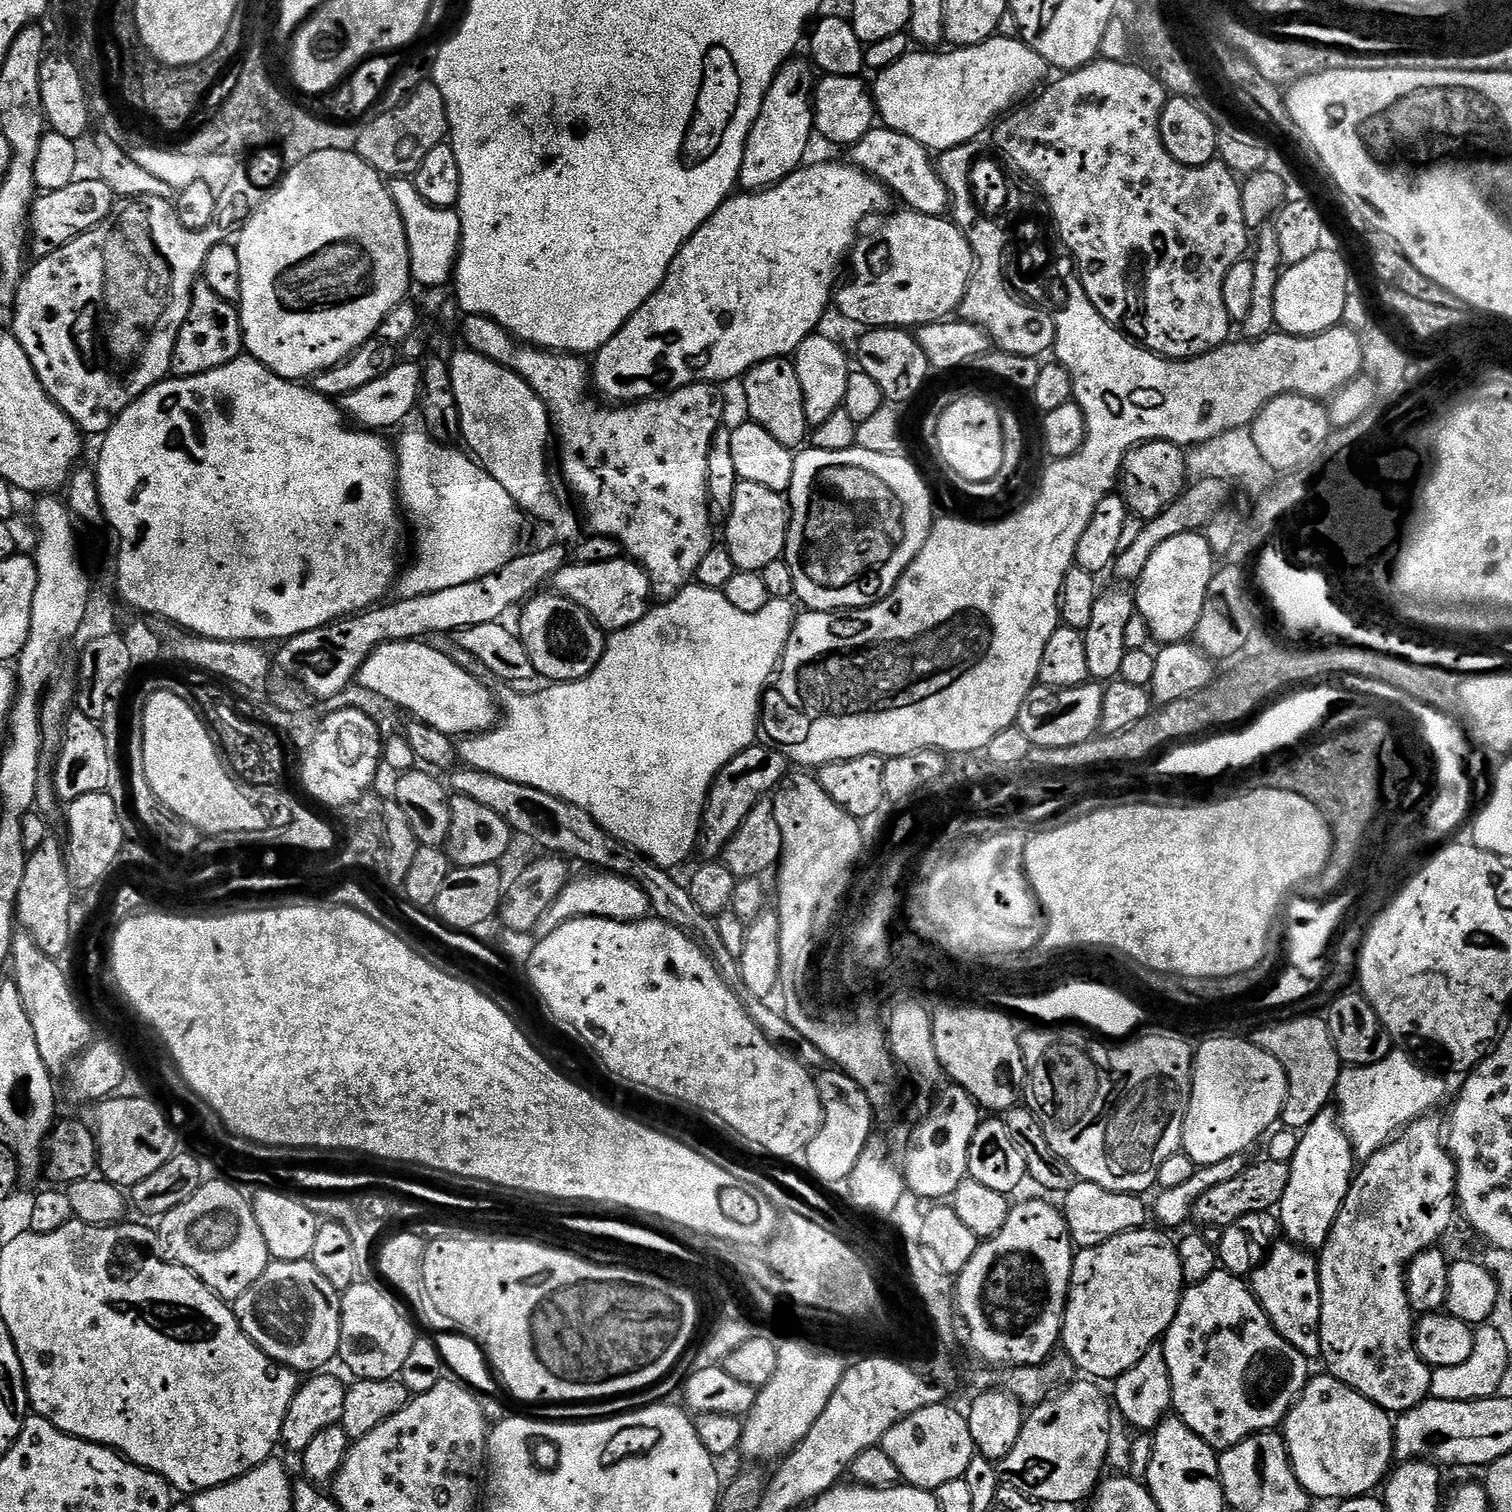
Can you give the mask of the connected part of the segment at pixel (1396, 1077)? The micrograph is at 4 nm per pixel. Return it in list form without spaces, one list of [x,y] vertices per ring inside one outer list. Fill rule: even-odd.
[[[1393,1050],[1386,1058],[1361,1068],[1348,1066],[1334,1085],[1334,1104],[1338,1109],[1340,1125],[1344,1128],[1357,1161],[1363,1162],[1371,1158],[1379,1148],[1384,1147],[1393,1136],[1404,1131],[1415,1120],[1427,1117],[1428,1112],[1444,1096],[1444,1084],[1435,1071],[1421,1066],[1409,1053],[1403,1050]]]

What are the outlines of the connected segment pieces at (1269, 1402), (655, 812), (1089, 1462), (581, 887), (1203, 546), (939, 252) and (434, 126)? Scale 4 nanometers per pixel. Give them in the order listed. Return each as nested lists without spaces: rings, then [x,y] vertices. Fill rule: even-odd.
[[[1225,1270],[1210,1274],[1206,1282],[1185,1287],[1174,1322],[1164,1333],[1162,1343],[1172,1383],[1172,1412],[1198,1438],[1217,1450],[1232,1448],[1254,1432],[1279,1429],[1310,1379],[1309,1357],[1294,1350],[1278,1334],[1251,1287],[1241,1277]]]
[[[692,582],[692,583],[689,583],[689,585],[688,585],[688,587],[686,587],[686,588],[683,588],[683,590],[681,590],[681,591],[680,591],[680,593],[678,593],[678,594],[677,594],[677,596],[674,596],[674,597],[672,597],[672,599],[670,599],[670,600],[666,600],[666,601],[663,601],[663,602],[660,602],[660,603],[657,603],[657,604],[656,604],[656,605],[655,605],[655,606],[652,606],[652,607],[649,607],[649,609],[648,609],[648,612],[647,612],[647,613],[646,613],[646,615],[644,615],[644,616],[643,616],[643,617],[642,617],[642,618],[641,618],[641,620],[639,620],[639,621],[638,621],[638,622],[634,622],[634,626],[626,626],[626,627],[625,627],[625,628],[623,628],[623,629],[622,629],[622,630],[618,630],[618,631],[617,631],[617,632],[614,632],[614,633],[611,633],[611,635],[609,635],[609,636],[608,636],[608,637],[607,637],[607,640],[606,640],[606,643],[605,643],[605,645],[604,645],[604,653],[603,653],[603,654],[602,654],[602,658],[601,658],[601,659],[600,659],[600,664],[599,664],[599,666],[597,666],[597,668],[595,668],[595,669],[594,669],[594,670],[593,670],[593,672],[591,672],[591,673],[590,673],[590,674],[586,674],[586,675],[585,675],[585,676],[583,676],[583,678],[581,678],[581,680],[566,680],[566,681],[563,681],[563,682],[552,682],[552,683],[551,683],[551,684],[550,684],[550,686],[549,686],[549,688],[548,688],[548,689],[546,689],[546,690],[542,690],[542,692],[541,692],[541,693],[536,693],[536,694],[526,694],[526,695],[525,695],[525,696],[523,696],[523,695],[522,695],[522,694],[520,694],[520,693],[516,693],[516,692],[513,692],[513,691],[511,691],[511,690],[508,690],[508,691],[505,691],[505,692],[506,692],[506,694],[505,694],[505,696],[504,696],[504,700],[503,700],[503,696],[502,696],[502,715],[501,715],[501,716],[500,716],[500,717],[499,717],[499,720],[498,720],[498,723],[497,723],[497,725],[496,725],[496,727],[495,727],[495,728],[491,728],[491,729],[490,729],[490,731],[488,731],[488,732],[482,732],[482,733],[480,733],[480,735],[479,735],[479,736],[470,736],[470,737],[467,737],[467,738],[464,738],[464,739],[461,739],[461,740],[460,740],[460,741],[459,741],[459,744],[458,744],[458,756],[459,756],[459,759],[460,759],[460,760],[461,760],[461,761],[463,761],[463,763],[464,763],[464,764],[465,764],[465,765],[467,765],[467,767],[469,767],[469,768],[477,768],[477,769],[478,769],[478,770],[486,770],[486,774],[498,774],[498,778],[510,778],[510,782],[522,782],[522,786],[530,786],[530,787],[531,787],[531,788],[533,788],[533,789],[534,789],[534,790],[542,790],[542,794],[550,794],[550,795],[551,795],[551,796],[553,796],[553,797],[554,797],[554,798],[558,798],[558,799],[559,799],[559,800],[561,800],[561,801],[562,801],[562,802],[570,802],[570,803],[571,803],[571,804],[573,804],[573,805],[574,805],[574,806],[578,806],[578,810],[586,810],[586,814],[590,814],[590,815],[591,815],[591,816],[592,816],[592,817],[593,817],[593,818],[594,818],[594,822],[598,822],[598,826],[602,826],[602,830],[606,830],[606,834],[610,834],[610,835],[611,835],[611,836],[613,836],[613,837],[614,837],[614,838],[618,838],[618,842],[626,842],[626,846],[634,846],[634,850],[638,850],[638,851],[639,851],[639,852],[641,852],[641,854],[643,854],[643,855],[644,855],[644,856],[645,856],[645,858],[647,858],[647,859],[648,859],[648,860],[649,860],[649,861],[650,861],[650,862],[654,862],[654,863],[655,863],[655,864],[657,864],[657,866],[658,866],[658,867],[660,867],[660,868],[667,868],[667,869],[669,869],[669,870],[676,870],[676,867],[678,867],[678,866],[679,866],[679,864],[680,864],[680,863],[682,863],[682,862],[683,862],[683,860],[684,860],[684,859],[686,859],[686,858],[687,858],[687,856],[688,856],[688,855],[689,855],[689,857],[691,857],[691,856],[692,856],[692,855],[693,855],[693,853],[695,853],[695,851],[696,851],[696,849],[697,849],[697,840],[698,840],[698,838],[699,838],[699,836],[700,836],[700,833],[701,833],[701,820],[702,820],[702,818],[703,818],[703,814],[704,814],[704,807],[705,807],[705,804],[706,804],[706,803],[707,803],[707,801],[708,801],[708,792],[709,792],[709,791],[710,791],[710,790],[711,790],[711,786],[712,786],[712,784],[713,784],[713,782],[714,782],[714,781],[715,781],[715,778],[716,778],[716,776],[717,776],[717,774],[718,774],[718,773],[719,773],[719,772],[720,772],[720,771],[721,771],[721,770],[722,770],[722,768],[723,768],[723,767],[724,767],[724,766],[726,766],[726,764],[727,764],[727,763],[728,763],[728,762],[730,762],[730,760],[731,760],[731,759],[732,759],[732,758],[734,758],[734,757],[735,757],[735,756],[736,756],[736,755],[737,755],[737,754],[739,754],[739,753],[740,753],[740,752],[742,752],[742,751],[744,751],[744,750],[746,750],[746,749],[747,749],[747,748],[749,748],[749,747],[751,747],[751,746],[752,746],[752,745],[755,745],[755,744],[756,744],[756,743],[757,743],[757,740],[758,740],[758,738],[756,738],[756,732],[757,732],[757,736],[758,736],[758,729],[759,729],[759,728],[760,728],[760,727],[761,727],[761,724],[762,724],[762,707],[761,707],[761,708],[760,708],[760,699],[762,699],[762,698],[763,698],[763,696],[764,696],[764,687],[766,687],[766,686],[767,686],[767,684],[768,684],[768,687],[769,687],[769,684],[770,684],[770,681],[771,681],[771,680],[772,680],[772,679],[773,679],[773,676],[774,676],[774,673],[775,673],[775,672],[776,672],[776,671],[777,671],[777,668],[778,668],[778,665],[779,665],[779,662],[780,662],[780,659],[782,659],[782,658],[783,658],[783,656],[784,656],[784,647],[785,647],[785,646],[786,646],[786,642],[787,642],[787,641],[788,641],[788,639],[789,639],[789,638],[790,638],[790,634],[791,634],[791,633],[792,633],[792,625],[793,625],[793,624],[795,624],[795,623],[796,623],[796,618],[797,618],[797,613],[796,613],[796,612],[795,612],[795,611],[793,611],[793,612],[792,612],[792,606],[794,606],[794,604],[793,604],[793,601],[792,601],[792,600],[773,600],[773,599],[769,599],[769,602],[768,602],[768,604],[767,604],[767,605],[766,605],[766,606],[762,606],[762,610],[758,610],[758,614],[745,614],[745,612],[744,612],[744,611],[742,611],[742,610],[738,610],[738,609],[737,609],[737,608],[736,608],[736,607],[735,607],[735,606],[733,606],[733,604],[732,604],[732,603],[730,603],[730,602],[726,602],[726,598],[725,598],[725,597],[724,597],[724,593],[723,593],[723,591],[721,591],[721,589],[718,589],[718,588],[704,588],[704,587],[703,587],[703,586],[701,586],[701,585],[700,585],[700,584],[697,584],[697,583],[695,583],[695,582]]]
[[[1088,1378],[1077,1379],[1065,1388],[1068,1389],[1061,1396],[1053,1395],[1035,1405],[1023,1417],[1021,1433],[1014,1448],[998,1462],[999,1479],[1003,1483],[1014,1486],[1014,1490],[1022,1490],[1022,1494],[1031,1500],[1040,1501],[1044,1506],[1076,1504],[1084,1499],[1087,1501],[1105,1475],[1108,1463],[1107,1447],[1110,1446],[1111,1424],[1114,1419],[1114,1408],[1109,1397],[1100,1389],[1103,1387],[1099,1383]]]
[[[612,873],[588,874],[580,880],[573,879],[563,888],[562,894],[552,903],[534,929],[538,938],[546,937],[568,920],[578,917],[606,917],[608,920],[640,920],[651,909],[648,893],[643,891],[628,877],[615,876]]]
[[[1183,532],[1174,538],[1166,538],[1154,554],[1150,554],[1150,562],[1146,562],[1146,570],[1142,570],[1140,579],[1134,584],[1136,611],[1148,624],[1148,631],[1157,645],[1178,644],[1187,641],[1198,626],[1198,618],[1202,618],[1202,606],[1206,602],[1206,590],[1210,586],[1210,578],[1214,571],[1214,553],[1207,535],[1200,532]]]
[[[900,210],[904,212],[893,211],[887,217],[888,221],[877,230],[873,236],[861,235],[857,239],[851,253],[850,265],[852,264],[852,284],[841,283],[834,293],[835,307],[840,307],[840,312],[848,320],[853,320],[856,324],[868,324],[869,329],[873,328],[903,328],[905,330],[915,330],[922,324],[938,324],[942,320],[949,319],[959,309],[962,298],[970,286],[972,272],[976,268],[976,256],[972,253],[972,247],[965,236],[963,230],[951,219],[942,216],[927,216],[921,212],[911,210]]]
[[[425,82],[416,85],[403,104],[367,121],[360,128],[354,151],[383,177],[408,178],[422,166],[422,158],[426,158],[434,146],[445,143],[448,135],[448,115],[442,94],[436,84]]]

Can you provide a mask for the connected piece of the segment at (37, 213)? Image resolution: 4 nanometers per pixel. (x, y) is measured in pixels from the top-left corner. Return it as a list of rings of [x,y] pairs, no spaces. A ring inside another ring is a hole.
[[[77,178],[70,186],[62,186],[62,190],[37,195],[30,209],[31,243],[34,248],[36,244],[37,253],[40,254],[50,252],[53,248],[61,248],[66,242],[86,234],[94,226],[101,224],[111,214],[113,207],[112,190],[99,178]]]

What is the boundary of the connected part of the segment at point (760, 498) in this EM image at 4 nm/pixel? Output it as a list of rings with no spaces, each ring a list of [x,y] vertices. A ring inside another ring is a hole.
[[[740,480],[732,489],[732,507],[727,509],[728,521],[724,524],[723,547],[727,548],[730,558],[734,558],[734,566],[742,572],[761,572],[770,562],[781,559],[786,546],[788,533],[788,506],[785,497],[774,490],[766,490],[766,486],[758,486],[758,482]]]

